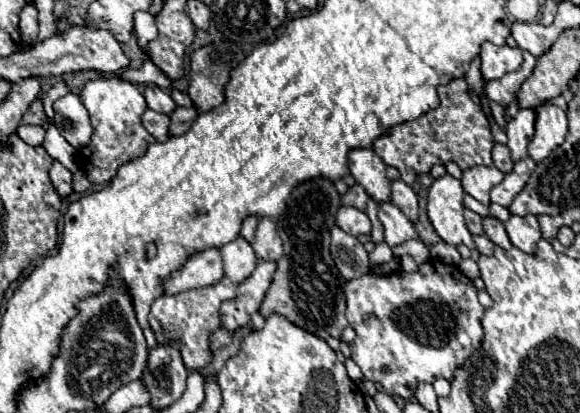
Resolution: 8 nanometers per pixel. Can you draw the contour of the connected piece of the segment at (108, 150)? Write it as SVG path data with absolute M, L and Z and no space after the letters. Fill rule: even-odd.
M109 74L101 80L87 82L79 90L79 98L89 112L91 126L93 126L89 146L81 148L83 170L93 184L103 184L115 176L119 166L143 156L147 152L147 146L155 142L155 138L141 124L141 114L145 112L147 104L135 84L115 74Z

